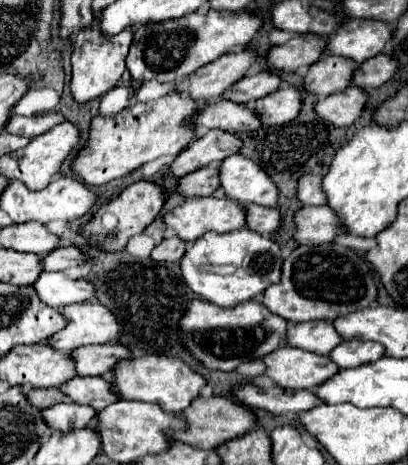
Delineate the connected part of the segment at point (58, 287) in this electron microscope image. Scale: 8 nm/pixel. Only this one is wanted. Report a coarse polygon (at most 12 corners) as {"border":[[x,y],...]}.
{"border":[[42,272],[34,282],[52,308],[96,296],[92,282],[64,272]]}

